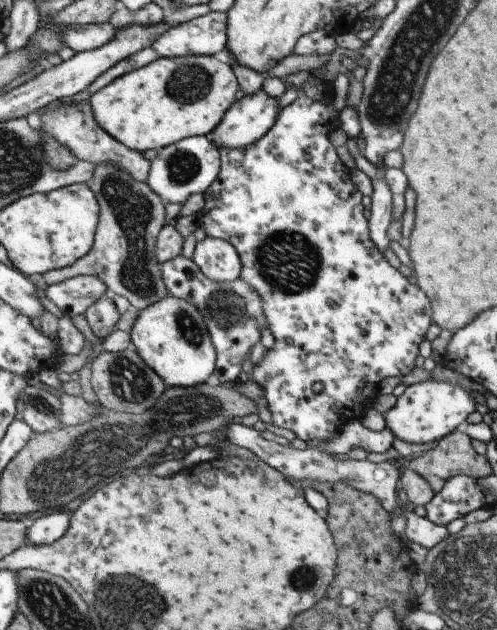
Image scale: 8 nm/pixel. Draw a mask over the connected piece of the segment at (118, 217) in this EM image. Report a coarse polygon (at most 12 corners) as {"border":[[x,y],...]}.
{"border":[[108,163],[92,251],[43,275],[95,275],[140,311],[170,295],[158,259],[165,204]]}

